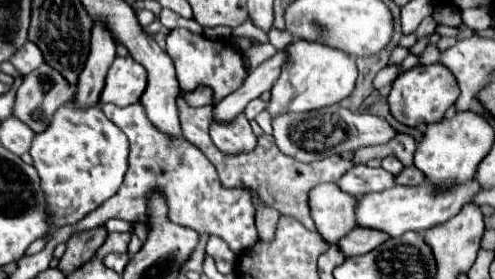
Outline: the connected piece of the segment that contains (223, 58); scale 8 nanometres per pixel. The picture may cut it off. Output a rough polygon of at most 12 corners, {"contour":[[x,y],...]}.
{"contour":[[184,28],[166,52],[182,94],[208,86],[214,102],[248,76],[240,50]]}

